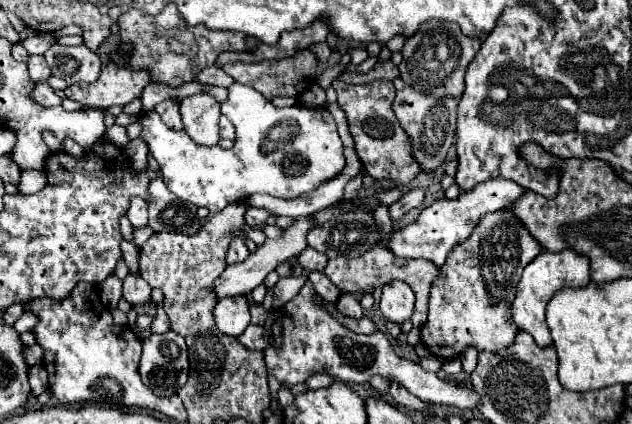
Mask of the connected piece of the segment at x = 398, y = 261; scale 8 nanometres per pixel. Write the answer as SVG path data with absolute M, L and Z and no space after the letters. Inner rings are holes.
M375 246L369 252L365 252L359 258L331 258L329 264L325 266L325 274L331 278L331 282L341 290L341 292L351 292L351 294L367 294L376 293L376 299L382 287L389 280L403 280L407 282L413 292L415 292L415 310L413 310L413 326L421 328L427 322L427 302L429 302L429 290L433 280L439 276L439 268L435 264L431 264L429 260L409 260L409 258L399 258L395 256L391 250L383 248L383 246Z

